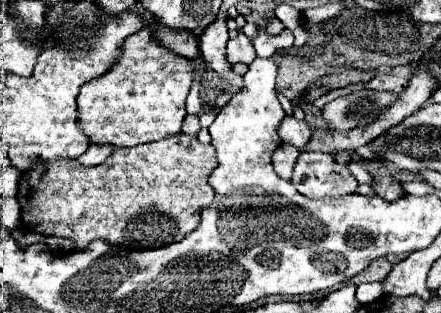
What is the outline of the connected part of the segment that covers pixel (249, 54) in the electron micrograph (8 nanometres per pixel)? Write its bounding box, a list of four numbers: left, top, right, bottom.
[228,31,256,65]

